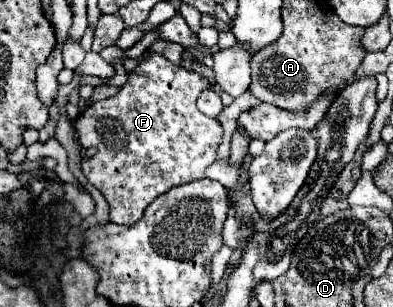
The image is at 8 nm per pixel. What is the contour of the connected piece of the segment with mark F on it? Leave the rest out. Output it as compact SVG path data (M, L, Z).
M144 52L144 56L146 56L146 60L144 60L132 74L128 74L128 82L120 88L120 92L118 92L114 98L106 98L106 100L94 102L94 104L88 106L84 112L80 112L78 118L76 118L78 144L80 144L82 148L94 148L94 150L96 150L94 156L82 160L82 172L84 172L84 176L88 178L88 182L94 184L94 186L104 194L106 202L110 204L110 222L114 222L114 224L134 224L134 222L138 222L138 220L142 218L146 206L148 206L154 198L158 198L160 194L168 192L168 190L174 188L174 186L180 186L180 184L186 184L186 182L204 178L204 172L206 172L206 168L216 160L216 148L218 148L218 144L222 142L222 126L220 126L220 122L214 120L214 118L204 116L204 114L196 108L196 98L198 98L198 94L200 94L202 90L206 90L208 86L212 86L212 84L210 84L206 78L202 78L200 74L194 74L194 72L188 72L188 70L184 70L184 68L174 66L172 62L168 62L168 60L166 60L164 56L160 56L160 54L148 56L148 52Z

